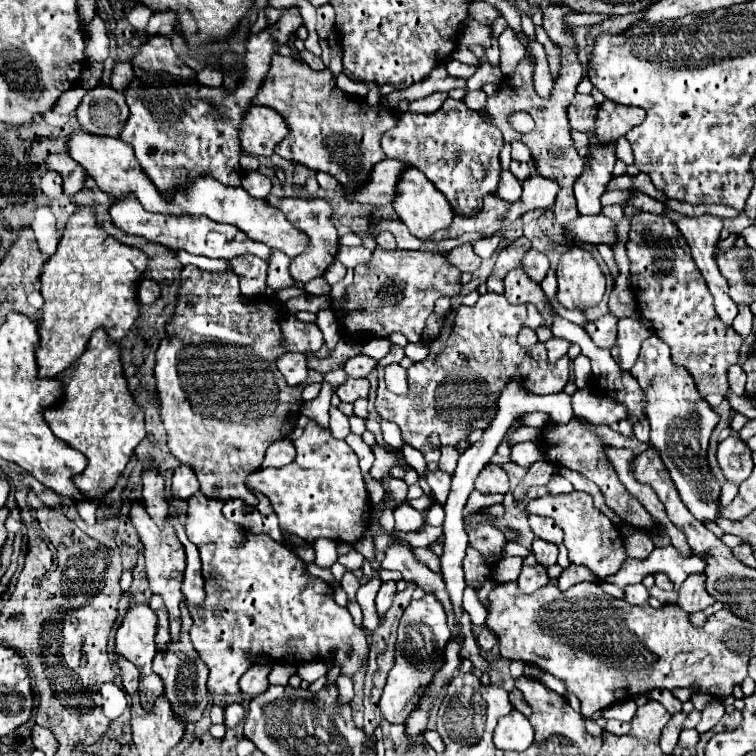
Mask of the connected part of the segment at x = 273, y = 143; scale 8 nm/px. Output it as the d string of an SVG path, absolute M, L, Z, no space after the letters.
M251 105L241 127L241 147L251 155L271 157L287 133L289 127L277 111Z

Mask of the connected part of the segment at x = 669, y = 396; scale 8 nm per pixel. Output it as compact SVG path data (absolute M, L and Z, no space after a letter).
M651 335L643 341L631 375L645 393L645 415L651 423L651 445L659 451L681 495L681 501L701 523L717 521L717 513L721 511L721 485L709 469L707 447L709 437L719 423L719 415L707 405L707 401L699 397L691 375L685 375L683 367L675 367L675 363L671 363L669 347L657 335Z

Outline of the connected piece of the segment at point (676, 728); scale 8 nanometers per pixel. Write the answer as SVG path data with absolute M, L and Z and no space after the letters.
M684 712L674 714L664 727L659 740L659 746L664 753L671 754L677 745L683 723L687 717Z

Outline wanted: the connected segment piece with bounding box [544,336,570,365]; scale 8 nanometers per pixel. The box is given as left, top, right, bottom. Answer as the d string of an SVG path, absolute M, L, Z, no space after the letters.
M553 336L549 341L546 341L545 346L547 348L547 355L549 355L549 365L555 365L555 361L566 355L570 346L570 343L565 339L561 339Z

